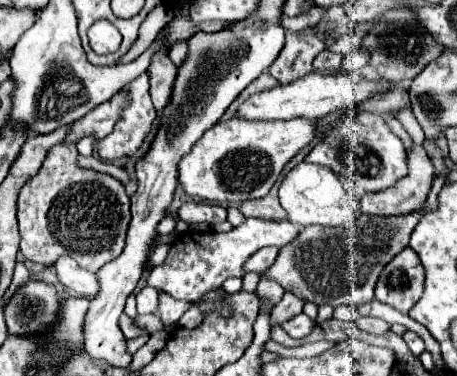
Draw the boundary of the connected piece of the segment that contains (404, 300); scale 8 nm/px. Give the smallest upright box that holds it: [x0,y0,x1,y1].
[376,246,424,314]

